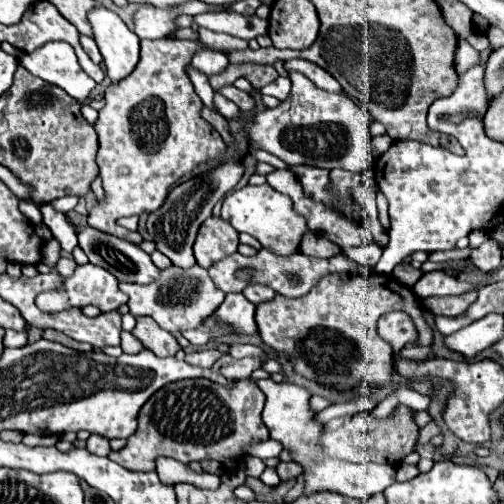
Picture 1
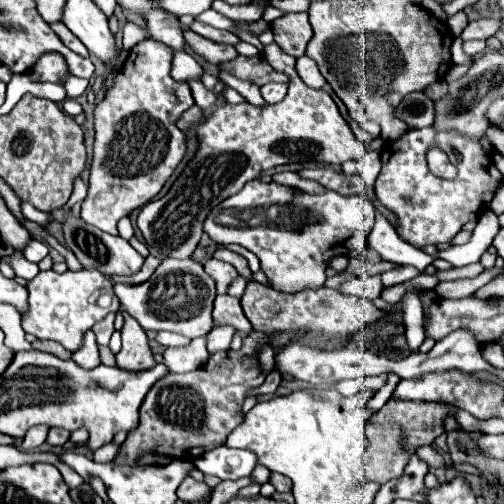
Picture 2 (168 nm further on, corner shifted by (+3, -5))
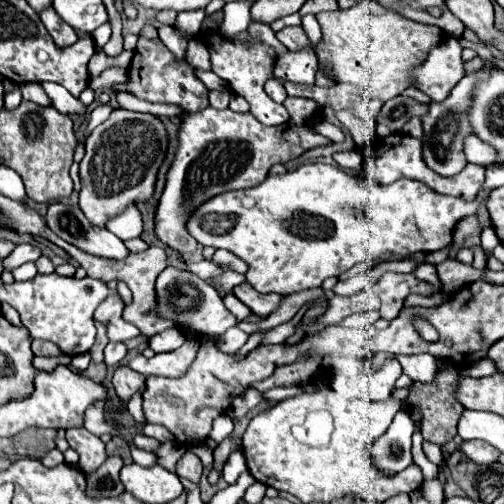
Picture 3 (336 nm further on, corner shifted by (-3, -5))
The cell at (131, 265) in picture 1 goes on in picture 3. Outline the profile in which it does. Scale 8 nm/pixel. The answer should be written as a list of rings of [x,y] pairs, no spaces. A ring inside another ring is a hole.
[[[51,202],[45,222],[57,236],[83,252],[111,260],[125,260],[131,254],[115,234],[93,226],[77,206]]]

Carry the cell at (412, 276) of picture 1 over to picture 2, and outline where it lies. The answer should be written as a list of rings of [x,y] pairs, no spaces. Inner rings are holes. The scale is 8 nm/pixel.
[[[469,264],[469,266],[463,266],[463,268],[451,268],[447,272],[437,272],[437,278],[439,280],[457,280],[457,278],[473,278],[473,276],[479,276],[485,268],[481,264]]]

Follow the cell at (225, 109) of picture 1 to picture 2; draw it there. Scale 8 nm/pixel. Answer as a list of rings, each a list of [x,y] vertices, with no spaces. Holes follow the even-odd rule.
[[[189,80],[187,84],[189,84],[191,92],[193,92],[195,104],[197,104],[201,110],[209,110],[209,108],[213,108],[213,106],[215,106],[217,94],[215,94],[215,92],[211,92],[211,90],[207,90],[207,88],[201,84],[201,80]]]

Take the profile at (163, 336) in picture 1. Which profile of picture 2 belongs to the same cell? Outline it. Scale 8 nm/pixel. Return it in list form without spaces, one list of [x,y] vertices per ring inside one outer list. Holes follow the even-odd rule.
[[[121,308],[121,312],[123,312],[123,330],[121,330],[123,348],[115,356],[117,368],[127,370],[127,372],[141,372],[141,370],[153,368],[155,360],[149,350],[147,336],[145,336],[143,328],[123,308]]]

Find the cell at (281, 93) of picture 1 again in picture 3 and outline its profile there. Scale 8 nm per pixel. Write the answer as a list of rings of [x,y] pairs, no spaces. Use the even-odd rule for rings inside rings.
[[[267,80],[267,84],[265,84],[265,92],[267,92],[275,102],[279,102],[279,104],[283,104],[285,98],[287,98],[287,92],[285,92],[283,84],[279,84],[277,80]]]

